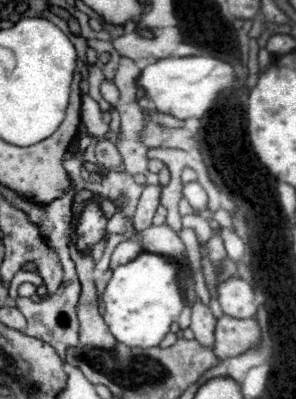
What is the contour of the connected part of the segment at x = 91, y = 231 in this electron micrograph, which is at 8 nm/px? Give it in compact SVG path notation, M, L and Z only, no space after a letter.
M94 196L92 200L86 202L82 214L78 216L76 222L76 248L82 254L90 254L94 244L106 238L106 224L108 218L104 216L100 208L102 196Z

